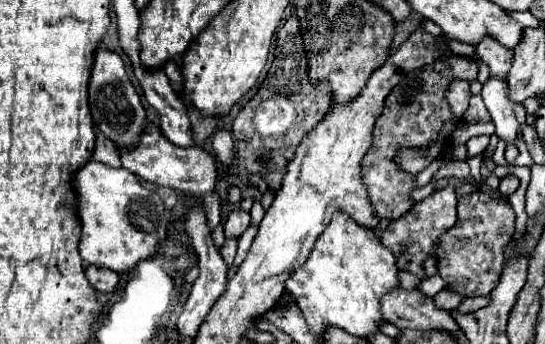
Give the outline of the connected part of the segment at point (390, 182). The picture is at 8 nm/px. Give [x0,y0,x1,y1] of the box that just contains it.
[361,55,477,219]

